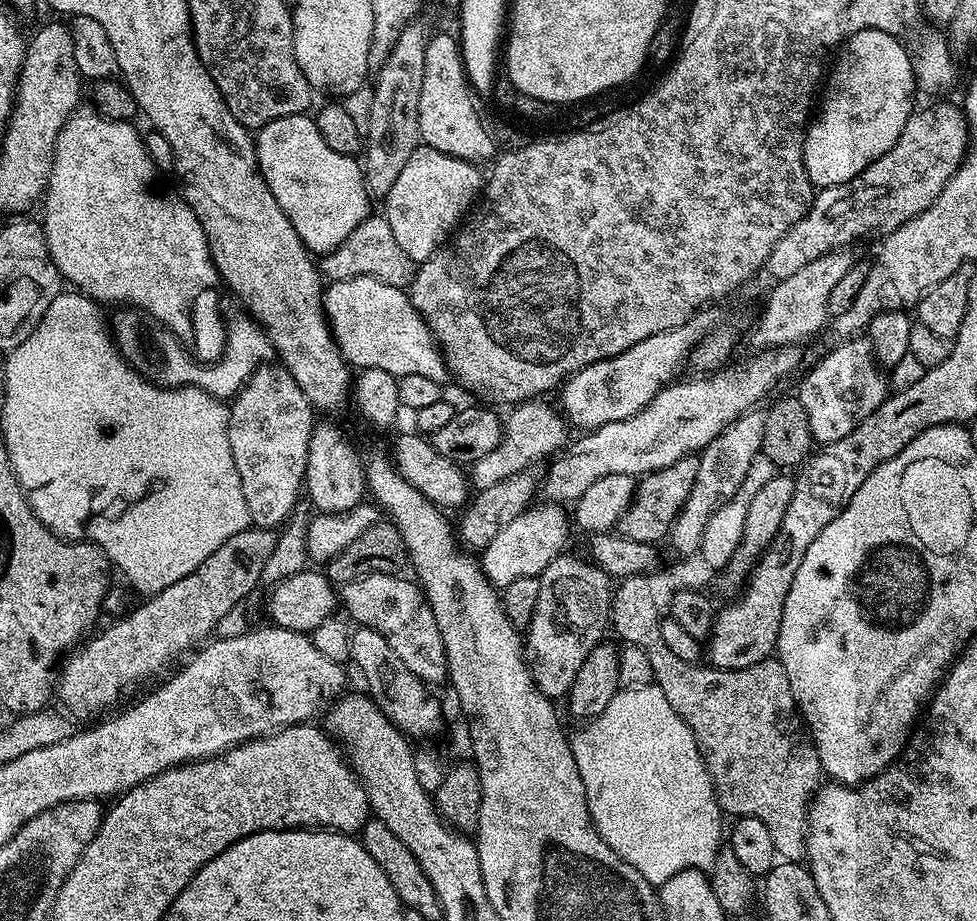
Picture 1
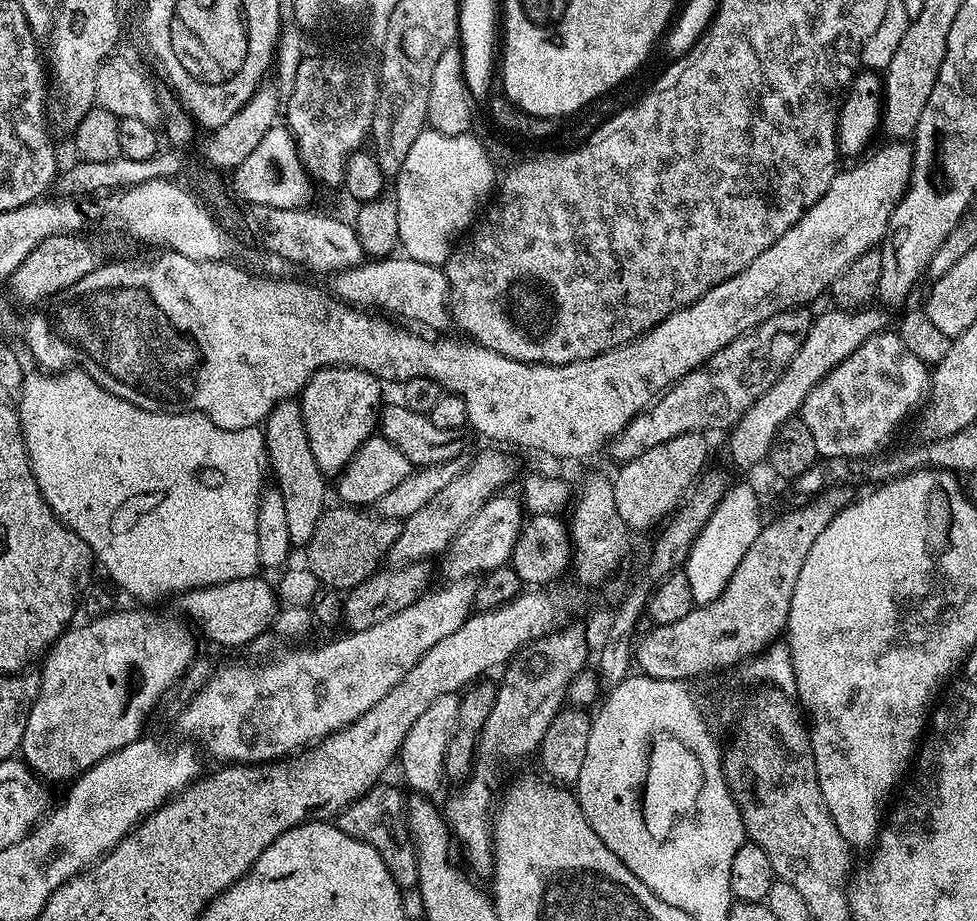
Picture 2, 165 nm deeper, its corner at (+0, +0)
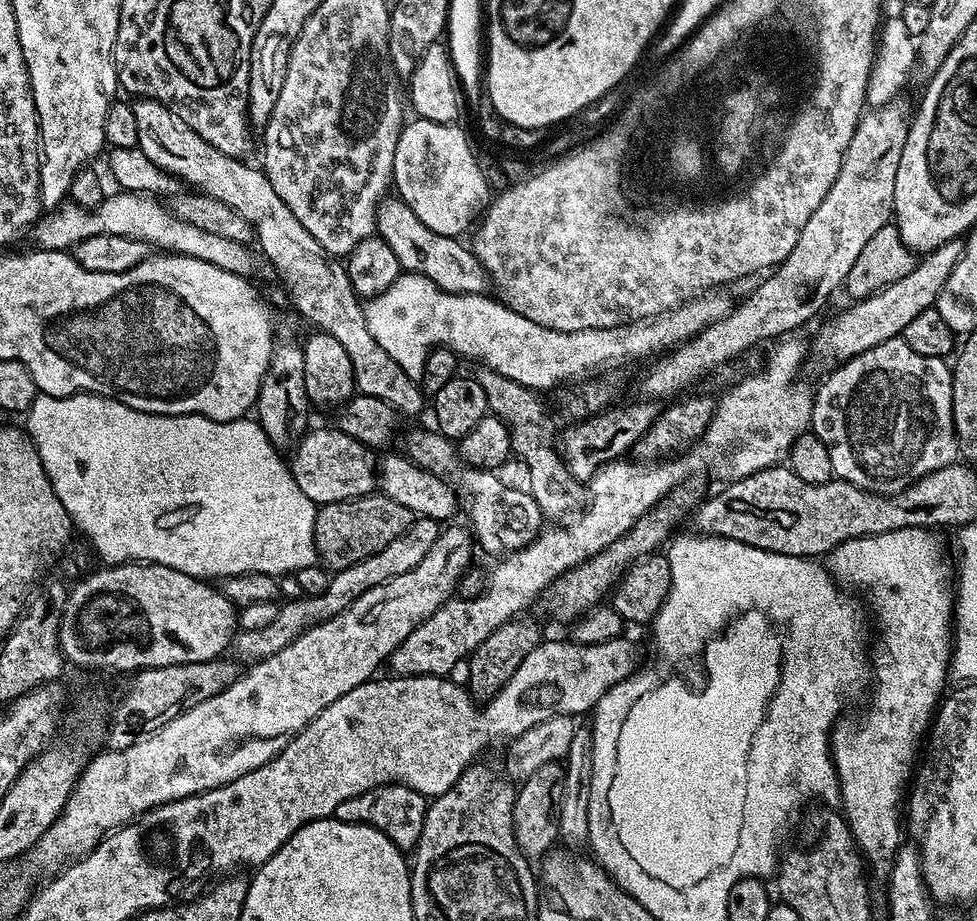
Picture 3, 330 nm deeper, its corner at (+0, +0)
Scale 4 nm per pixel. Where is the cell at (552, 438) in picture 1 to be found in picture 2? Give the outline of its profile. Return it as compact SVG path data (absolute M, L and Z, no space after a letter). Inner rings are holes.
M496 451L500 452L482 453L473 464L465 467L462 475L450 482L450 486L445 486L435 498L430 498L418 514L401 523L398 542L390 546L386 557L389 565L412 564L416 560L428 560L434 552L443 553L457 532L461 532L476 517L490 497L507 489L504 487L516 476L516 460L504 453L507 451Z

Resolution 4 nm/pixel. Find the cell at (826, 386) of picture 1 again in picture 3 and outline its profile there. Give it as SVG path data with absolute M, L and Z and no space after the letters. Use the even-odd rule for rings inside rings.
M897 338L882 342L862 354L858 354L852 360L843 361L840 367L833 368L821 380L824 381L821 382L820 389L817 387L812 397L810 430L820 439L822 446L826 446L826 450L830 454L832 475L835 479L850 482L862 490L877 492L883 496L893 496L902 490L906 490L923 476L939 468L944 468L957 459L956 448L958 449L958 441L954 430L954 422L952 421L952 369L947 359L930 358L929 356L918 354L915 350L910 350L910 346L906 346L906 342L902 338Z

